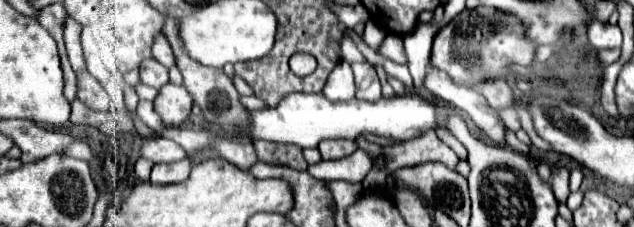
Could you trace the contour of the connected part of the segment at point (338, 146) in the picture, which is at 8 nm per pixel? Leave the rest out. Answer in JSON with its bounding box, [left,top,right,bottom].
[318,138,358,160]

